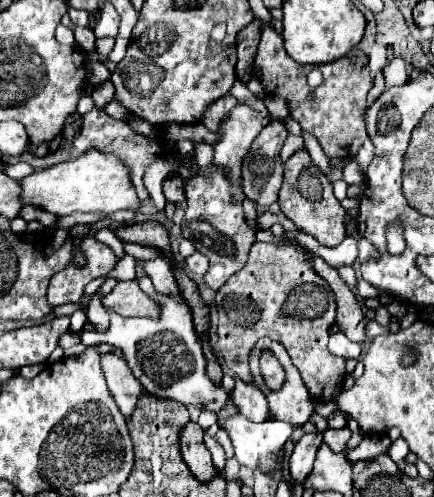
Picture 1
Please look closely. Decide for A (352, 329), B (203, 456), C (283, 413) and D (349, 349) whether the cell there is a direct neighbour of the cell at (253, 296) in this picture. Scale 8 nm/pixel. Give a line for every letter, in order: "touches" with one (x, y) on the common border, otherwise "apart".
A: touches (326, 284)
B: apart
C: touches (290, 360)
D: touches (330, 351)

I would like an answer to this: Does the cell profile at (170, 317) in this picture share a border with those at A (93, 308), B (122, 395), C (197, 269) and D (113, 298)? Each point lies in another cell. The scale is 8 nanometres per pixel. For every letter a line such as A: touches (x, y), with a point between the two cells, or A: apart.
A: touches (108, 320)
B: touches (131, 371)
C: apart
D: touches (139, 316)

